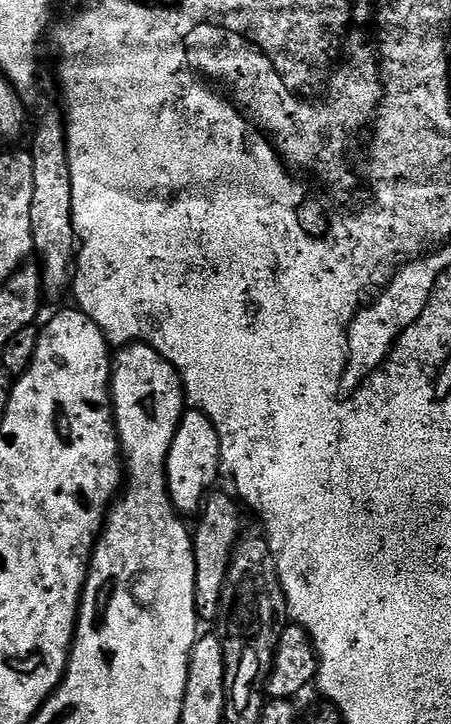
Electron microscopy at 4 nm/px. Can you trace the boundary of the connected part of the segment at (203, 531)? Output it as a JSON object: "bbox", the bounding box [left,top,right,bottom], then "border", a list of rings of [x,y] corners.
{"bbox":[192,492,241,622],"border":[[[218,492],[205,499],[196,528],[194,524],[192,542],[194,562],[196,563],[196,614],[201,621],[211,620],[211,622],[217,619],[220,593],[224,588],[228,563],[232,560],[232,549],[236,547],[238,537],[241,535],[239,520],[241,505],[231,495],[228,497],[226,493]]]}

